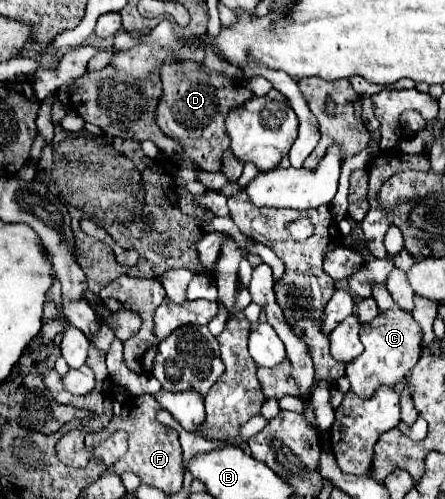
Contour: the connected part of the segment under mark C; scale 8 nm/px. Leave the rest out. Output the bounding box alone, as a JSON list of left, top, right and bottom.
[346,284,422,398]

